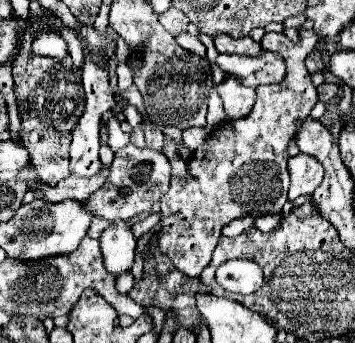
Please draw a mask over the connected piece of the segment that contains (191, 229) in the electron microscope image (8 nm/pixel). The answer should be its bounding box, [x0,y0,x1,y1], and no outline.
[152,33,318,277]

